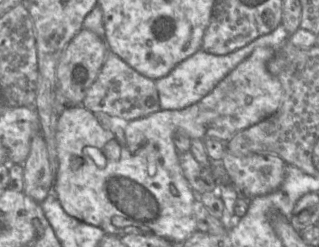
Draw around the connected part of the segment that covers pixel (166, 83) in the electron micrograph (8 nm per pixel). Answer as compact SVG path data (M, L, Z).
M280 24L274 31L263 35L247 46L226 55L213 55L200 49L195 54L179 63L167 76L155 81L158 90L160 110L182 110L208 95L216 85L246 60L259 47L279 47L289 38L286 29Z

